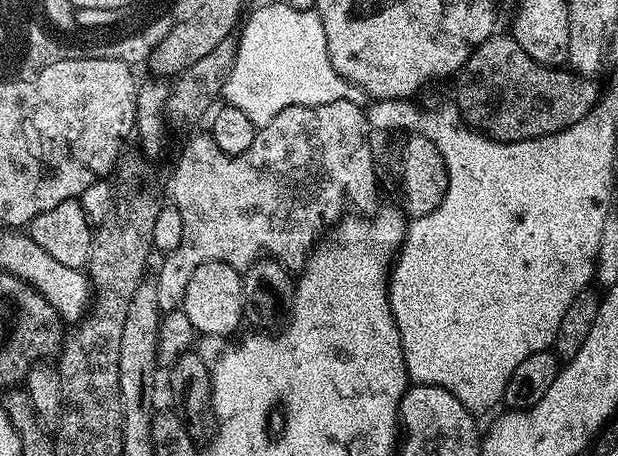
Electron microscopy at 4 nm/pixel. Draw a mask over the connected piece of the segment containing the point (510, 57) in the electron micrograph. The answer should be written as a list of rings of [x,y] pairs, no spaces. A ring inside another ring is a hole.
[[[494,33],[470,53],[455,80],[454,103],[469,127],[499,143],[513,143],[570,129],[592,112],[600,95],[595,78],[543,67],[511,34],[500,34]]]

